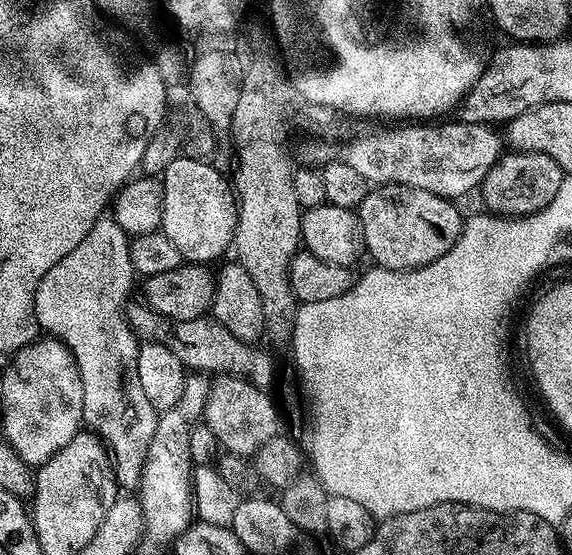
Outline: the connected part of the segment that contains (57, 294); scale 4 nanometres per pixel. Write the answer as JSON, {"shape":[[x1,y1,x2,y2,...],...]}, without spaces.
{"shape":[[104,214,93,226,93,230,89,230,89,234,85,234,85,238,81,238,81,243,75,249,69,250,69,254,65,254,65,258,61,258,61,262,57,262,57,266,53,266,53,270,49,270,49,274,45,274,45,278,41,278,35,295,35,322,48,337,62,341,73,354,73,358,80,368,81,382,84,383,83,424,107,445,115,465,115,479,120,489,123,490,138,489,139,475,143,472,143,459,147,456,149,442,153,438,153,430,157,430,157,422,159,421,159,413,155,411,155,408,149,402,149,398,145,398,145,390,141,390,141,378,137,378,137,354,141,343,140,337,135,337,134,330,127,325,127,320,123,317,123,303,126,302,127,295,130,294,135,280,137,284,137,273,131,261,131,243,127,232,121,230,121,226,115,220,114,215]]}

